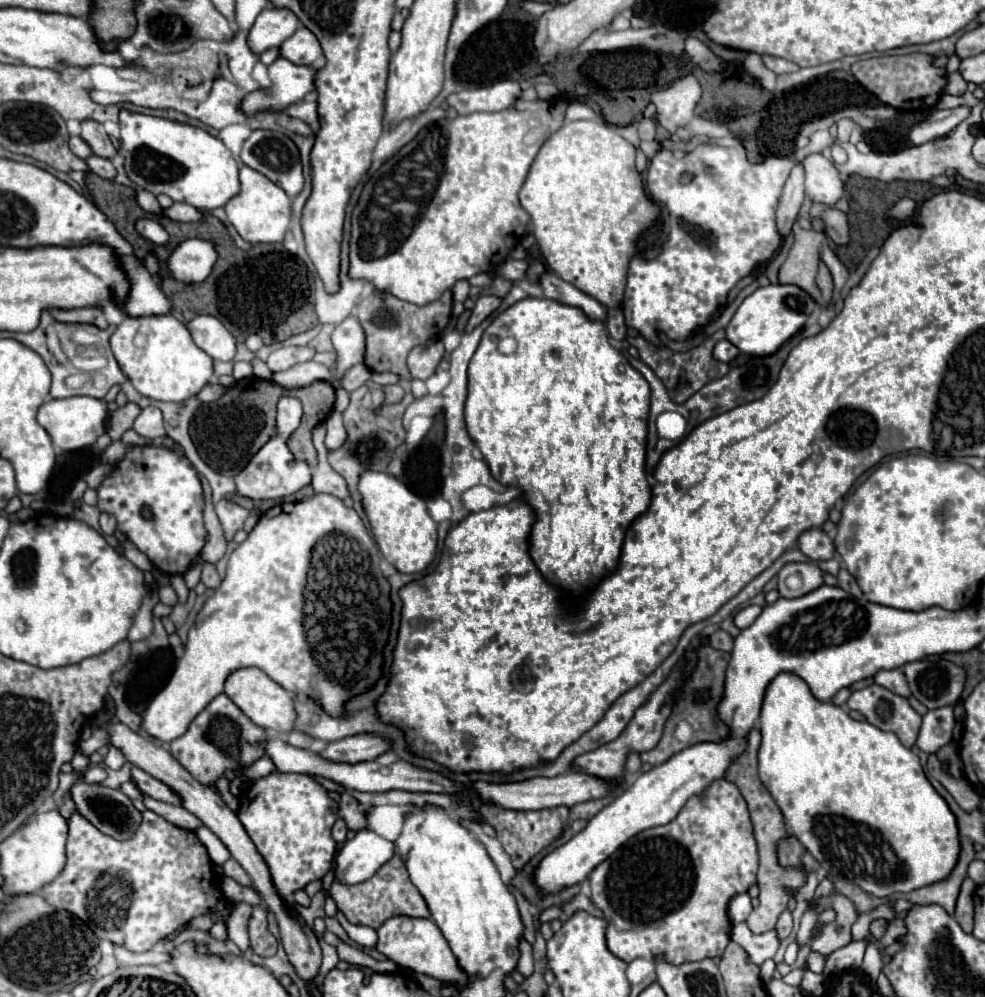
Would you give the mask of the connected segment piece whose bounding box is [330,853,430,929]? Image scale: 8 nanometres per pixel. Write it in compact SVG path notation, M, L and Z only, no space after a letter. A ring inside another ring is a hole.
M394 853L394 857L382 869L378 869L374 877L370 877L364 883L342 885L342 883L334 881L332 889L330 889L330 895L350 923L368 925L372 929L378 929L386 919L390 919L394 915L430 917L430 911L428 911L422 895L418 893L418 889L412 885L410 877L408 877L408 871L404 867L404 861L398 853Z

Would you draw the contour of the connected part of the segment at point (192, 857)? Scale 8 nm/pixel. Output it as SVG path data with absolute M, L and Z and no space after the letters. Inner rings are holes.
M148 809L142 811L142 825L138 825L138 833L126 841L118 841L94 829L94 825L90 825L90 821L86 821L86 817L82 817L78 811L72 813L68 825L68 863L64 871L38 893L50 905L66 909L86 921L86 925L98 933L98 939L108 939L110 943L126 947L128 951L142 953L180 931L180 927L184 927L192 917L208 915L212 923L228 921L234 905L220 893L220 875L216 873L206 847L196 835L188 835L186 829L174 829L172 823Z

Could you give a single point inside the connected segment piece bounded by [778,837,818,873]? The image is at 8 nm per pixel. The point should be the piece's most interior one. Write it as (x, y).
(790, 852)

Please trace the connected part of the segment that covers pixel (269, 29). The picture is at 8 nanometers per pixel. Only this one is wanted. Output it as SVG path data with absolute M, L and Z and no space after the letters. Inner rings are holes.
M270 5L258 15L254 27L250 29L248 45L254 53L278 47L298 29L298 25L300 21L294 17L294 13L290 13L290 9L278 9Z

